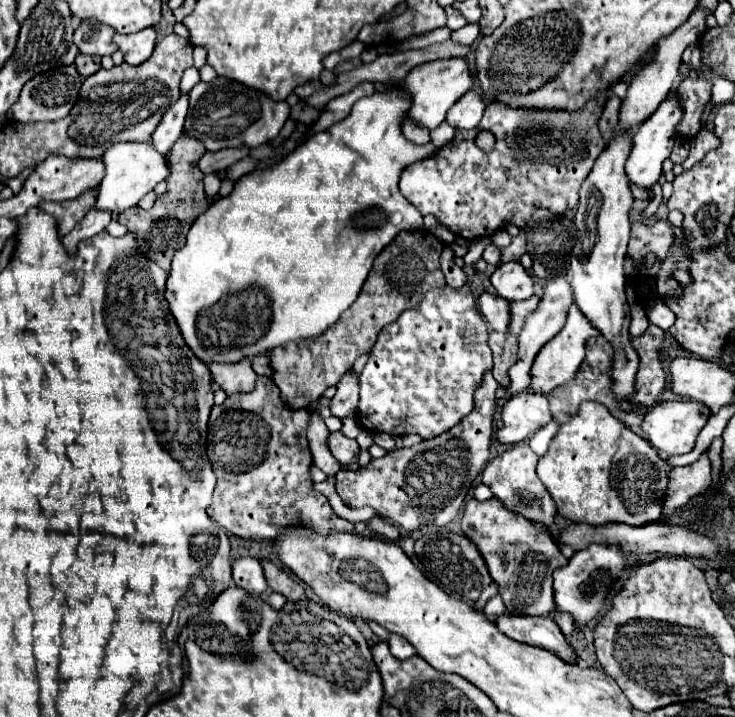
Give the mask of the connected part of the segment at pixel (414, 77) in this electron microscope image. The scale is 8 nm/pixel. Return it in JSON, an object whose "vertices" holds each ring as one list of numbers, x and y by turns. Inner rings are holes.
{"vertices":[[453,57,453,59,441,59,441,61,431,61,427,65,417,65,415,69,411,69,411,73,407,73,405,81,401,83,401,91,409,93,411,97,411,109,407,111,407,117,419,125,419,127,427,127,429,131,433,131,435,127,439,127,449,111,449,107,463,97,473,85,471,79,471,71,465,59]]}

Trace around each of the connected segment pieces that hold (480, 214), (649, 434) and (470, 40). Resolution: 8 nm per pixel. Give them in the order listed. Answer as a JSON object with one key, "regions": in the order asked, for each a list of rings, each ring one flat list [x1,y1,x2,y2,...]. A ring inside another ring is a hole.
{"regions":[[[601,95,589,101,581,113,569,115,565,111,519,111,489,101,477,129,457,131,451,145,403,169,399,189,421,215,435,215,443,227,465,241,491,237,507,223,523,229,537,209,565,213,577,205,577,191,605,149,597,129,603,103,605,97],[481,129,495,133,497,145,491,153,483,153,473,143]],[[661,401,655,407,651,407,645,413,645,419,641,423,641,431,647,437,647,441,667,453,667,455,683,455,689,453,695,445,695,439,699,435,699,431,705,427,707,419,709,419,709,409,703,403,695,403,695,401]],[[471,23,471,25,465,25,465,27,457,29,457,31,453,31,451,39,459,41,461,45,473,45,475,39,477,39,477,35,479,35,479,25]]]}

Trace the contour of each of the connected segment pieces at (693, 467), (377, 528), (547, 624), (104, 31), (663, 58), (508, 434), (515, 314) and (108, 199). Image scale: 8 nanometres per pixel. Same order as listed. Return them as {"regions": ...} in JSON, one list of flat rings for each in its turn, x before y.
{"regions":[[[705,451,695,463,671,469,667,499,663,507,669,511,685,507,691,499,697,499,709,487,711,487,711,461]],[[373,517,373,519,369,519,369,525,373,527,373,531,377,533,377,535,383,535,385,539,389,539,389,541,397,541,399,539,399,529,395,529,395,525,391,525,391,523,385,523,381,517]],[[503,613,495,623,501,633,519,643,547,649,567,663,575,661,573,647,565,641,563,633,551,617,511,617,509,613]],[[83,21,79,29,75,31,75,45,81,53,89,55,111,55,117,51,117,45,113,43,115,31,105,25,95,25,97,21]],[[695,9,695,13,691,13,691,17,679,27,675,29,665,41,661,39,657,43,657,51,651,59,649,65,645,65,643,69,637,69,631,77,631,83,629,83,629,91,627,91,627,97,621,105,621,129,633,129,637,127,639,123,643,123,651,113,655,113,655,109,659,107,659,103,667,97,667,93,679,83,679,65,681,65,681,55,685,51,687,45,691,43,697,43,699,37,707,31,707,25,705,25,705,17,711,15,713,11,709,9]],[[529,389,521,391,505,403,501,419,503,427,495,433,499,443,521,443,527,435,533,435,551,421,547,397,543,393,531,393]],[[533,295,527,301,515,301,515,303,511,303,511,327,509,327,509,333,511,335,519,335,521,333,527,315,537,309,539,301,541,301,541,297,539,295]],[[117,143,107,153,103,153,103,165,105,165,105,177,99,183,95,209,109,211,109,213,123,213,129,207,137,207,139,201,153,191,153,187,163,181,167,171,167,159,153,149,151,143]]]}

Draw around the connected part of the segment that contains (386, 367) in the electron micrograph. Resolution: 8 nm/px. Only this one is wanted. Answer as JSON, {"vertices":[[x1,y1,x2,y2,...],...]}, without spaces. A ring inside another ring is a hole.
{"vertices":[[447,285,443,289,431,289,415,309,401,313,379,333,379,339,359,377,361,399,357,417,361,425,371,433,387,433,391,437,419,435,421,439,433,439,455,427,467,413,471,413,473,391,479,387,483,373,493,367,487,335,487,323,479,313,469,285,459,289]]}

